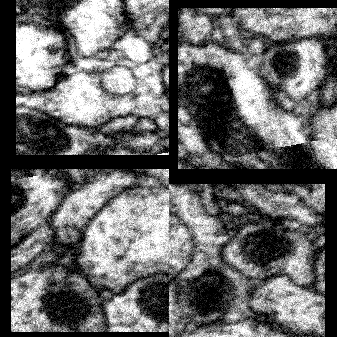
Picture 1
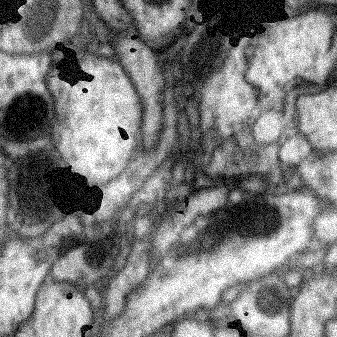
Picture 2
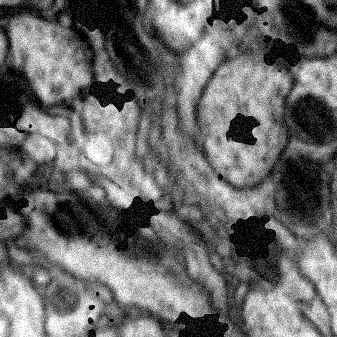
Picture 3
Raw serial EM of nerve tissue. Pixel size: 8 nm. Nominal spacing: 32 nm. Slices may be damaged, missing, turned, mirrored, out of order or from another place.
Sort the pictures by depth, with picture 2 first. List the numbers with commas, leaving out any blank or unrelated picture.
2, 3, 1

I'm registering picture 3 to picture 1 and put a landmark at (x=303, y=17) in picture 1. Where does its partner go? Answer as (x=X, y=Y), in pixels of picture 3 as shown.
(x=23, y=329)

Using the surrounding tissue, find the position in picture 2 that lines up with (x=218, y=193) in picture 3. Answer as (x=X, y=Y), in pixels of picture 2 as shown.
(x=120, y=191)

